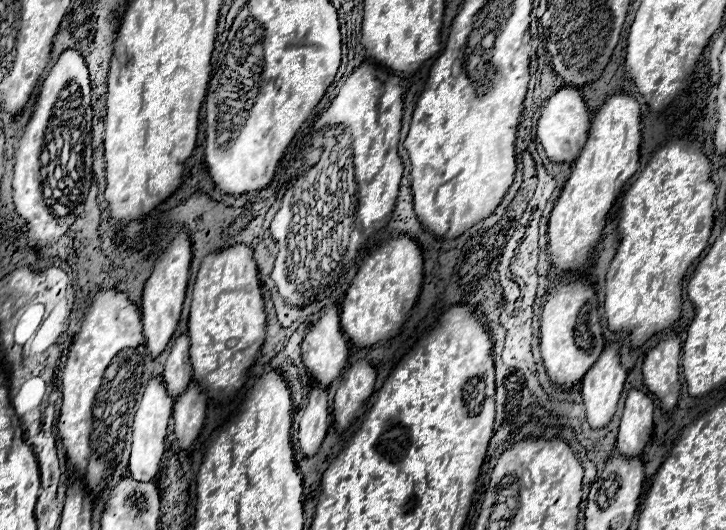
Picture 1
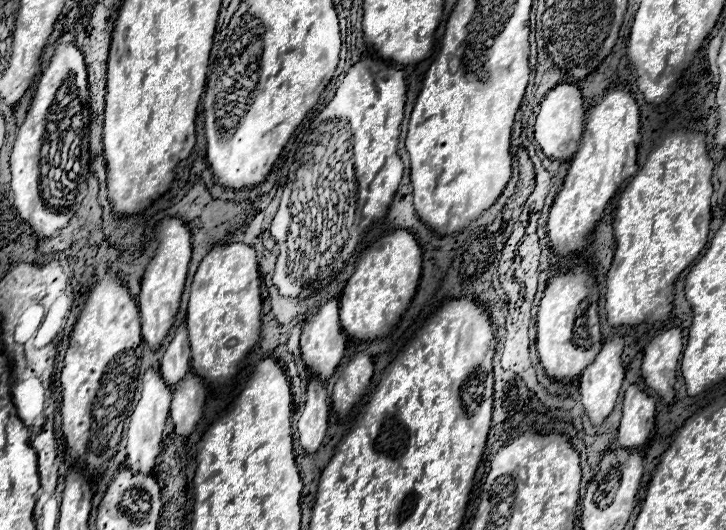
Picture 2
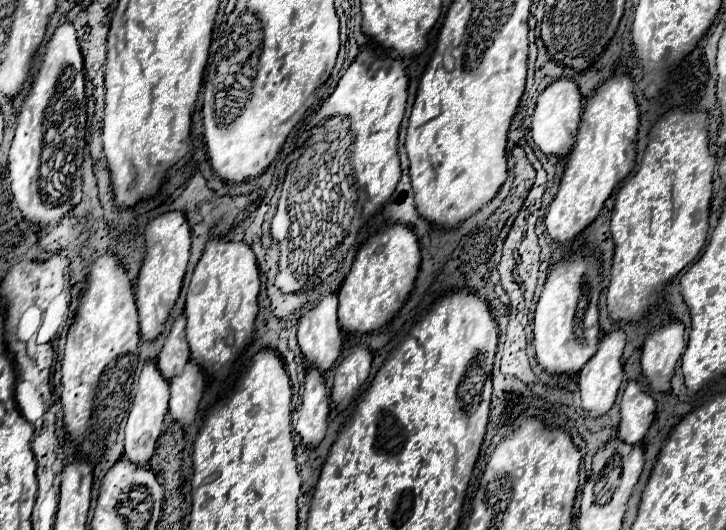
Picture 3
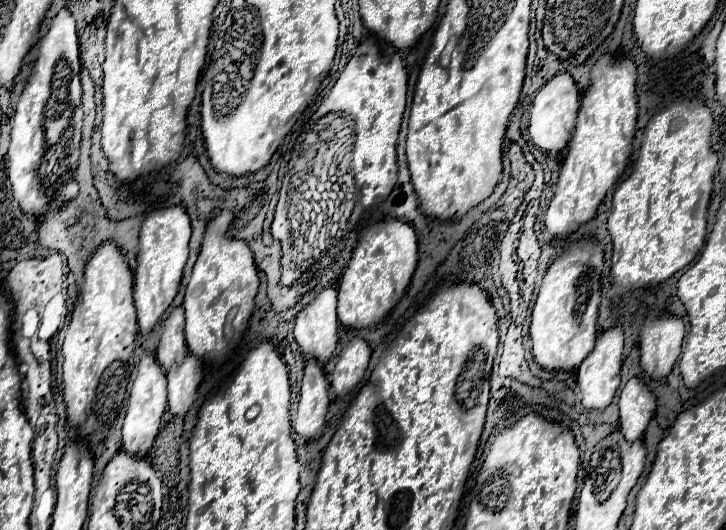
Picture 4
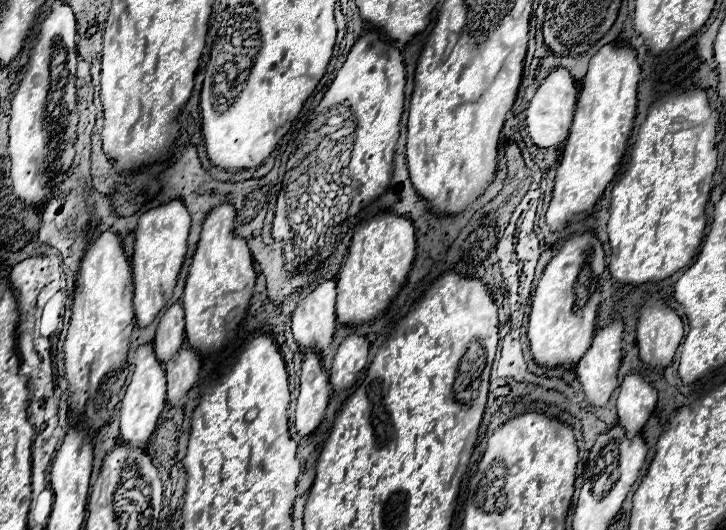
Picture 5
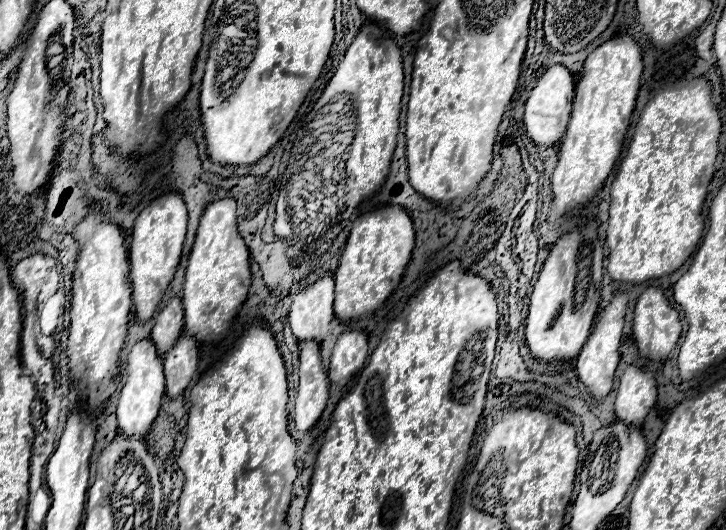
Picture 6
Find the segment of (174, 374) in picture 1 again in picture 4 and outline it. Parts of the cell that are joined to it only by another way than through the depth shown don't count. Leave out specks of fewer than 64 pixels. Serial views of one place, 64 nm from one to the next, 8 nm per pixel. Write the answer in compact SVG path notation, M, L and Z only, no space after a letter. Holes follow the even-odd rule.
M174 308L162 326L162 336L156 350L158 364L168 370L172 364L182 362L182 358L188 354L186 338L184 338L184 310Z

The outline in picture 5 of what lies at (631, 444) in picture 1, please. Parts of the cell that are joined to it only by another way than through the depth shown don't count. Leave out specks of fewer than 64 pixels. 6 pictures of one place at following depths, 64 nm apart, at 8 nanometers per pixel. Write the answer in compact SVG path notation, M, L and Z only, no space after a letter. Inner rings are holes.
M630 372L620 384L620 394L616 400L618 422L624 426L626 434L640 434L646 420L656 406L656 390L640 374Z

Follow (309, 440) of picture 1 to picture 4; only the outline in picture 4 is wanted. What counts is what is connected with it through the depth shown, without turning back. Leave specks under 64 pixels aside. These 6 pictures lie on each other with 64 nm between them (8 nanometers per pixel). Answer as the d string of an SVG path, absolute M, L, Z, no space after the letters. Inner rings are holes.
M308 360L304 366L304 378L300 386L298 414L294 420L294 430L306 438L320 438L324 430L324 420L328 412L328 384L326 374L318 360Z

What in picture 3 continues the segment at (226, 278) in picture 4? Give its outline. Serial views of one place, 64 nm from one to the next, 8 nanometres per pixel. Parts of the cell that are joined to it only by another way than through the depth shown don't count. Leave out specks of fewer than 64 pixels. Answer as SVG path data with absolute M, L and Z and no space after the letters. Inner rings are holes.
M210 238L196 264L188 294L186 294L186 338L190 344L192 360L202 366L211 377L226 377L232 362L252 342L254 318L258 314L260 274L254 252L244 242L226 242Z

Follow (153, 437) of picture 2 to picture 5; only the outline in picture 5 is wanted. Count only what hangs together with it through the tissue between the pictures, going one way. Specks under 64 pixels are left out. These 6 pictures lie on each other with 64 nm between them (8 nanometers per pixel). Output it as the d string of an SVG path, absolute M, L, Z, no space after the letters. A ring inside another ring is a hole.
M142 344L134 352L134 374L126 388L126 394L122 398L120 406L120 434L124 442L134 442L140 446L146 446L148 438L152 436L158 416L166 402L166 376L162 362L156 358L152 344Z

